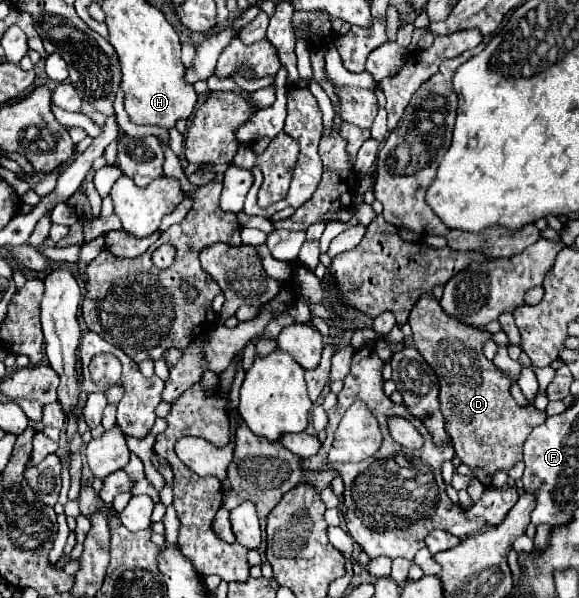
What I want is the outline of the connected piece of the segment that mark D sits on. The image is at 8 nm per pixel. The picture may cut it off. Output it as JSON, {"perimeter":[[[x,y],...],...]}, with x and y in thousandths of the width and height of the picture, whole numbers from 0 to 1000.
{"perimeter":[[[746,487],[729,490],[708,520],[705,540],[725,594],[756,624],[763,694],[781,724],[788,761],[812,781],[832,781],[846,794],[860,784],[881,784],[902,768],[902,744],[915,721],[943,704],[943,691],[922,681],[898,681],[881,661],[884,634],[832,594],[832,577],[846,557],[798,537],[788,537],[760,513]]]}

